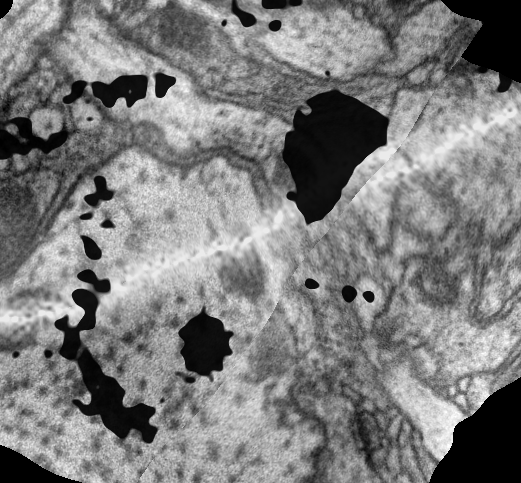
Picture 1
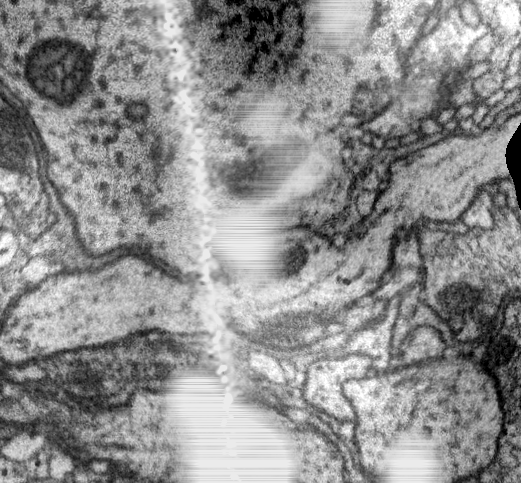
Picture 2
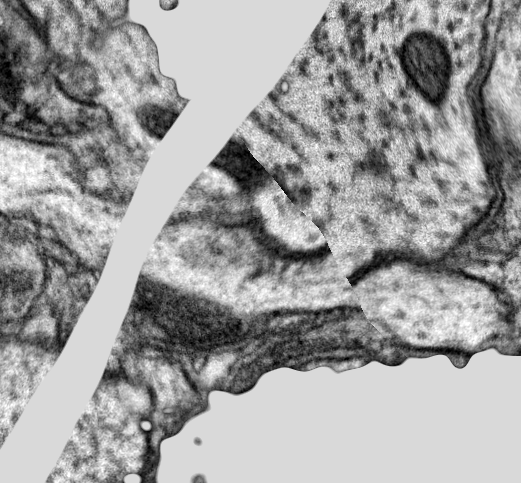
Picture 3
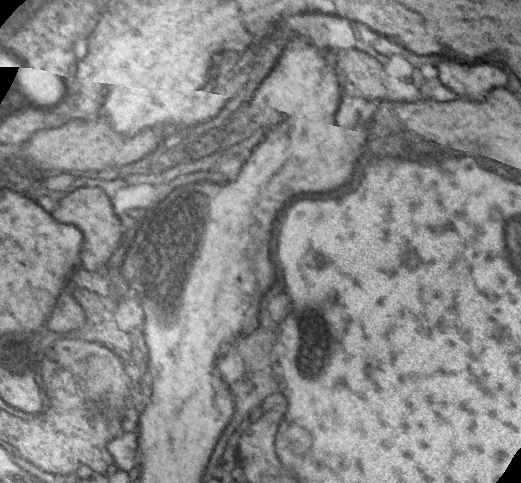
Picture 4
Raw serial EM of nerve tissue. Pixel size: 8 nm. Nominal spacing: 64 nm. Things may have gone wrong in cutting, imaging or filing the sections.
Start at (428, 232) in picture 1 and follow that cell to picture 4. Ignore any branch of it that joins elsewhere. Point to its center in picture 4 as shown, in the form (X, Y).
(67, 314)

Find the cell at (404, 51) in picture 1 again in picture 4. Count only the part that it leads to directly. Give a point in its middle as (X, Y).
(87, 144)

